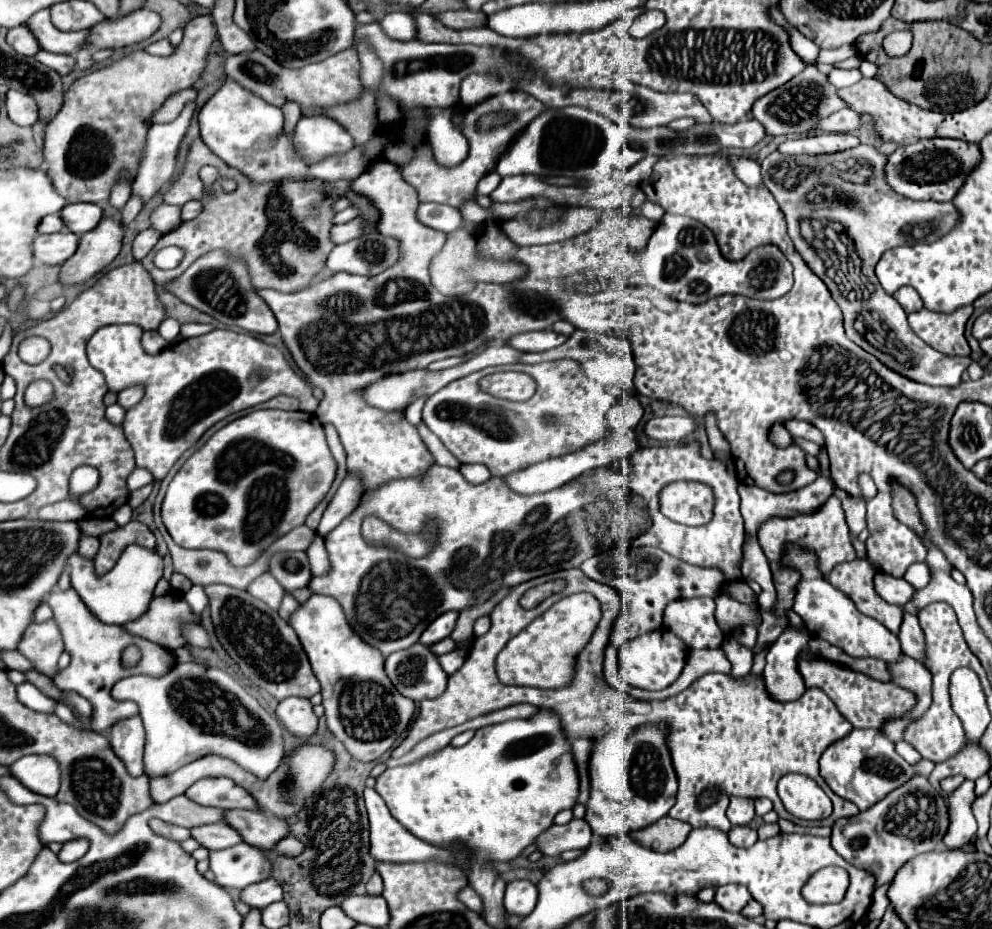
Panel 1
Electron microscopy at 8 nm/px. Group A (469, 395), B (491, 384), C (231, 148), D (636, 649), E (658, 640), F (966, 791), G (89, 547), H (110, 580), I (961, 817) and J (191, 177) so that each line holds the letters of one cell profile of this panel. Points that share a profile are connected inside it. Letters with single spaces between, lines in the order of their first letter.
A
B
C
D E
F I
G
H
J

